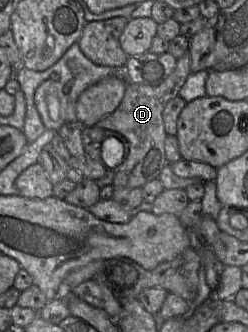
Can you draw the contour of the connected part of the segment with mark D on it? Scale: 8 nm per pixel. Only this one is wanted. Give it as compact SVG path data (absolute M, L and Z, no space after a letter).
M187 53L177 59L175 70L159 86L128 83L118 108L97 122L95 127L116 132L128 143L127 155L114 171L113 186L141 189L146 183L158 179L162 169L168 165L164 149L167 134L164 128L163 110L171 99L178 97L180 89L191 74L190 56Z

